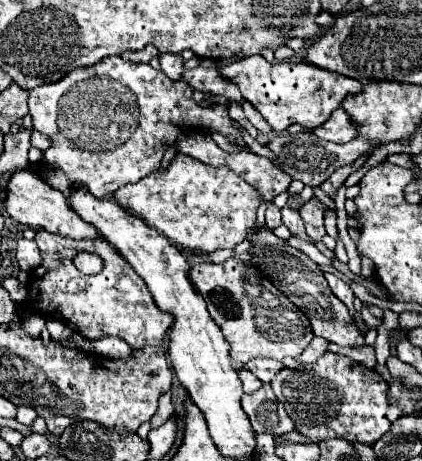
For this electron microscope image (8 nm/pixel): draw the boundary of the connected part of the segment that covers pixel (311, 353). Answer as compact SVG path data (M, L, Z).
M313 338L311 344L305 348L305 352L297 360L301 360L303 364L311 364L317 358L321 358L327 352L327 348L329 348L329 344L325 342L325 338Z

